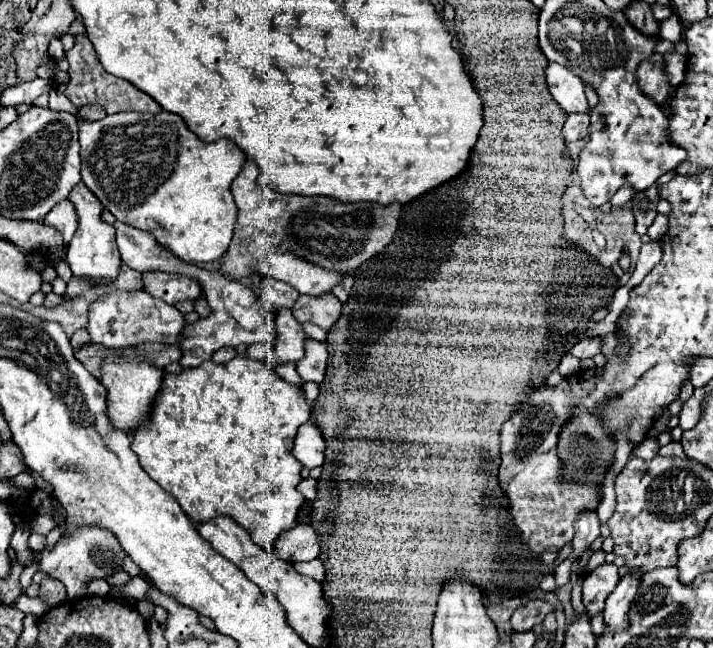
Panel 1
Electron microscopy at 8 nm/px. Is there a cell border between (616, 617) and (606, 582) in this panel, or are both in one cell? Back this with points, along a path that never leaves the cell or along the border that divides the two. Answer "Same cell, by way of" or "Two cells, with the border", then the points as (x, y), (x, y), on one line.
Two cells, with the border (603, 612), (605, 601), (607, 600), (607, 597), (615, 590), (615, 587), (617, 587), (617, 585), (619, 584), (620, 578)

